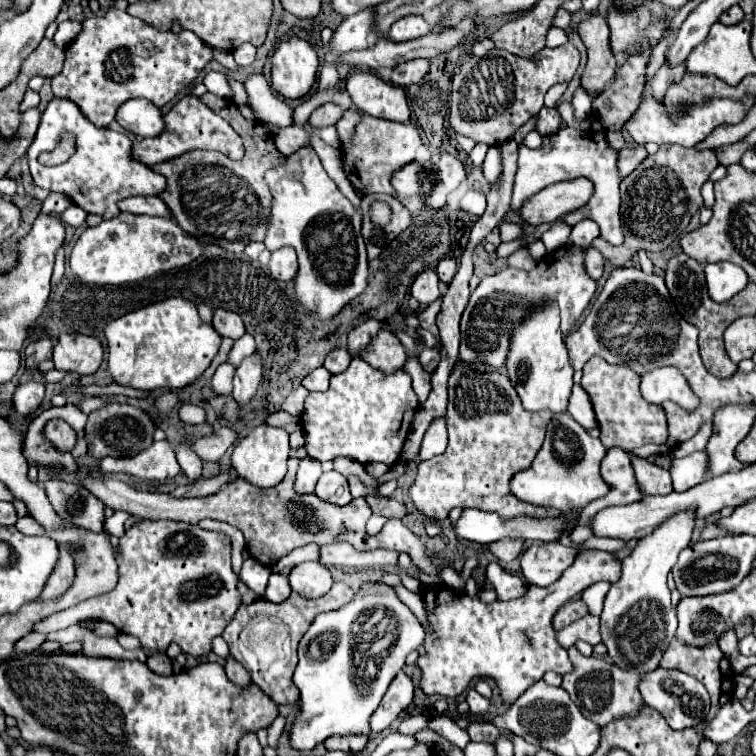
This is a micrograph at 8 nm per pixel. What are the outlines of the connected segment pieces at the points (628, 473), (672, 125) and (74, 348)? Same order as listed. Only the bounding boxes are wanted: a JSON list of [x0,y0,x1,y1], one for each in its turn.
[[579,448,641,520],[625,94,755,148],[53,334,103,374]]

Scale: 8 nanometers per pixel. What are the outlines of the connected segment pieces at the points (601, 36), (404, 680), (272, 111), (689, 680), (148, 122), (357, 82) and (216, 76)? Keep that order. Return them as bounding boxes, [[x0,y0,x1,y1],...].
[[579,14,615,96],[369,672,413,740],[243,74,291,128],[639,668,709,730],[115,98,163,136],[347,72,411,122],[203,72,231,98]]

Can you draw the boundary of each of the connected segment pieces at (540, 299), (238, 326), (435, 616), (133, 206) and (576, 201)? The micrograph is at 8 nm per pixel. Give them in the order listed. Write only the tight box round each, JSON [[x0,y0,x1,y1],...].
[[459,246,595,370],[213,308,245,340],[417,550,621,708],[119,196,171,220],[519,178,593,226]]

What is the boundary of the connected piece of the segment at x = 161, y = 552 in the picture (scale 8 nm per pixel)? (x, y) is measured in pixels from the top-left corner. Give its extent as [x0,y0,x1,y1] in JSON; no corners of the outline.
[31,520,241,656]

